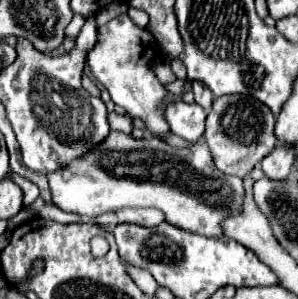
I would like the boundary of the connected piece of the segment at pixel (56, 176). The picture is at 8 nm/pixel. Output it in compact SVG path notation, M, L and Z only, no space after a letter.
M110 131L108 137L88 149L84 157L78 157L76 161L64 165L54 173L48 173L48 183L52 189L52 199L62 211L76 213L88 219L120 207L156 207L166 215L168 223L204 237L222 237L222 223L226 221L226 217L242 213L242 203L246 195L240 177L232 177L216 169L206 143L200 141L190 149L176 149L154 137L134 139L132 135L120 131Z

